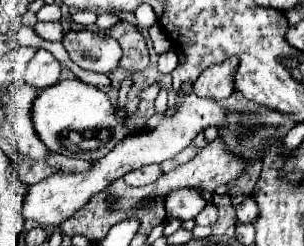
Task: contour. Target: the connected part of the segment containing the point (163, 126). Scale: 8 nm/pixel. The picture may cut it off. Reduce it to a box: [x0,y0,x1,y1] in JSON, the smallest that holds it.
[23,91,231,225]

